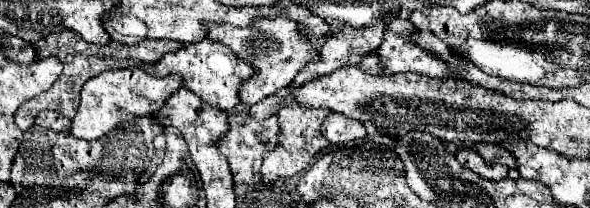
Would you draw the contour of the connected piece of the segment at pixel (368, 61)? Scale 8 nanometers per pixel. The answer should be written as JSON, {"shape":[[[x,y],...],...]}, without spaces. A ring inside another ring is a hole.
{"shape":[[[370,52],[370,56],[362,58],[362,62],[358,66],[360,66],[360,70],[366,70],[370,74],[386,74],[386,70],[382,70],[382,66],[378,66],[378,52]]]}

